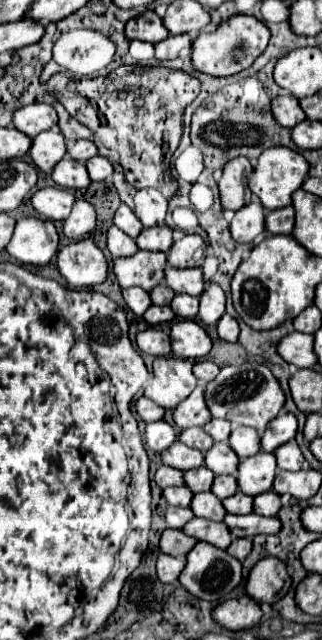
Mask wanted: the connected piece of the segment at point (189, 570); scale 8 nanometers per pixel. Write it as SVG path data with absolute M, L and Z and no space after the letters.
M198 541L194 549L186 555L186 565L180 573L182 587L198 599L204 601L222 601L242 579L242 563L228 555L224 549L216 549L204 541Z

